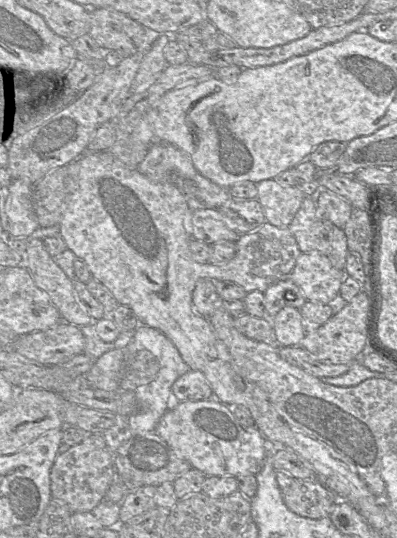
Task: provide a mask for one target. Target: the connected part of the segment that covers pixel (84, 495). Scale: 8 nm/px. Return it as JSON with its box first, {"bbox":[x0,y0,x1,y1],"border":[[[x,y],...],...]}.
{"bbox":[50,434,113,512],"border":[[[90,434],[82,443],[71,446],[60,453],[50,470],[50,489],[52,498],[63,502],[73,512],[91,512],[100,504],[113,481],[113,454],[109,451],[101,434]]]}

